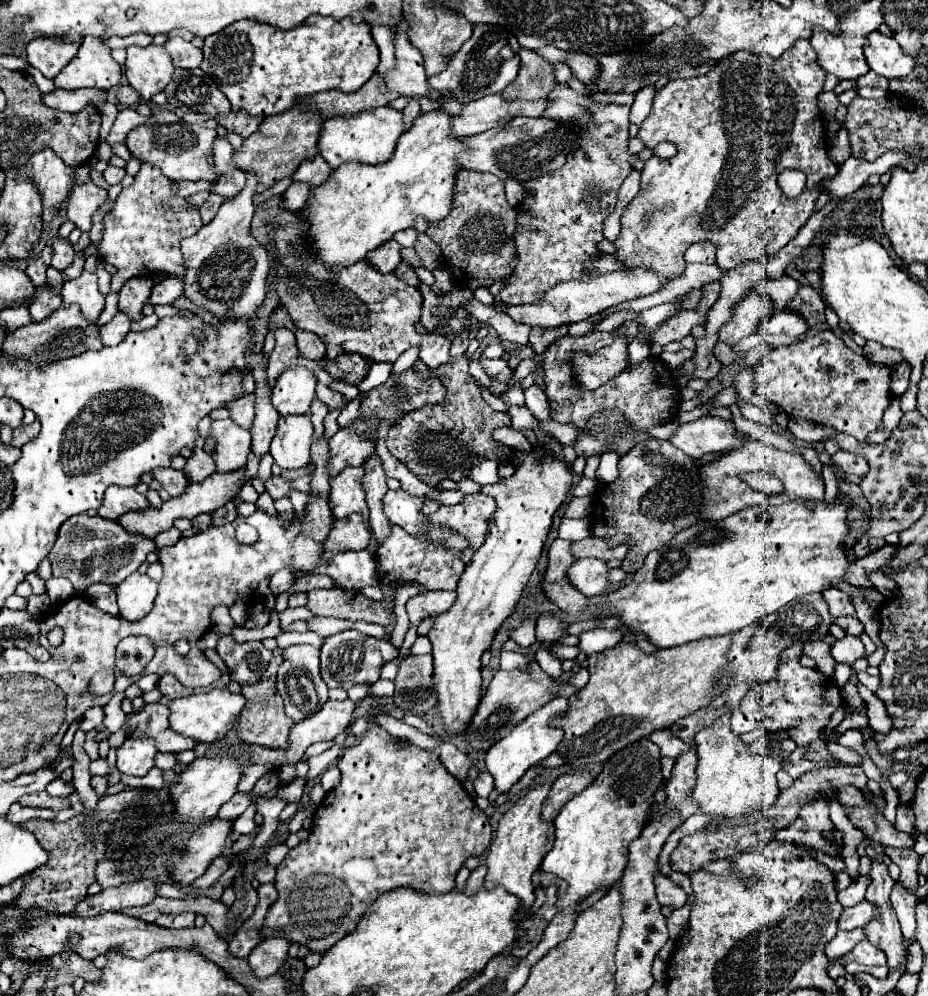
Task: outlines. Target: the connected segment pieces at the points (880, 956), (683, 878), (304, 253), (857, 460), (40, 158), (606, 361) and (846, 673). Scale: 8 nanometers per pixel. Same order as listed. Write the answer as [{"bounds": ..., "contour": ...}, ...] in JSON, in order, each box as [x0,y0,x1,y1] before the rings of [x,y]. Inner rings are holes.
[{"bounds":[839,939,887,965],"contour":[[[863,939],[863,941],[859,941],[859,943],[853,947],[853,951],[849,951],[847,955],[843,955],[843,957],[839,959],[841,965],[847,965],[847,963],[851,963],[851,961],[863,963],[863,965],[885,965],[885,963],[887,963],[887,957],[885,957],[885,953],[883,953],[879,947],[871,945],[867,939]]]},{"bounds":[669,871,693,895],"contour":[[[672,871],[669,875],[669,878],[678,884],[686,893],[687,895],[691,895],[693,890],[691,888],[691,881],[687,874],[683,874],[681,872]]]},{"bounds":[251,197,451,367],"contour":[[[271,197],[257,209],[251,223],[251,235],[257,241],[263,241],[269,253],[277,255],[289,269],[289,281],[275,283],[281,303],[285,303],[285,309],[289,311],[297,329],[311,331],[321,337],[329,359],[351,351],[373,361],[395,361],[413,345],[421,345],[419,357],[427,367],[439,367],[451,359],[451,343],[447,337],[419,335],[415,331],[423,303],[419,289],[409,287],[395,275],[381,275],[367,261],[345,267],[339,275],[329,271],[309,253],[309,241],[305,237],[307,227],[307,221],[299,213],[287,213],[281,209],[281,197]],[[271,231],[275,231],[275,245],[269,243]]]},{"bounds":[831,451,869,477],"contour":[[[839,451],[831,457],[835,461],[835,465],[845,471],[845,473],[851,473],[851,475],[859,475],[863,477],[865,471],[869,471],[869,465],[865,463],[865,459],[861,455],[853,455],[853,453],[847,453],[847,451]]]},{"bounds":[21,149,73,223],"contour":[[[51,149],[35,153],[21,171],[21,179],[31,179],[41,191],[43,221],[49,223],[67,199],[73,185],[73,167],[67,167]]]},{"bounds":[571,331,631,389],"contour":[[[621,331],[617,333],[617,339],[613,339],[611,345],[603,347],[595,353],[573,353],[571,361],[575,367],[575,381],[583,389],[597,389],[599,385],[605,385],[609,379],[619,375],[627,367],[627,345],[631,339],[625,339]]]},{"bounds":[833,663,854,689],"contour":[[[838,663],[835,668],[835,673],[833,676],[834,685],[840,689],[845,685],[845,683],[850,679],[854,669],[851,665],[845,663]]]}]

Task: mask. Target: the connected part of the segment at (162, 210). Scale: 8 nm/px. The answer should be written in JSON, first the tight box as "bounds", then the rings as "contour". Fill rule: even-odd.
{"bounds":[99,163,203,293],"contour":[[[141,163],[133,185],[119,193],[115,207],[103,217],[103,227],[99,251],[107,263],[119,269],[111,279],[111,291],[119,293],[125,285],[125,275],[143,275],[143,267],[151,273],[165,271],[167,275],[183,275],[185,267],[179,241],[195,235],[203,227],[203,221],[197,209],[187,207],[185,199],[175,195],[175,187],[157,167]]]}

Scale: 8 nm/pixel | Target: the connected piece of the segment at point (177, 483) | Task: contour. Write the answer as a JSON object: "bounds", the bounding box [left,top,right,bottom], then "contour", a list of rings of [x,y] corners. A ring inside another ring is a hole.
{"bounds":[153,469,189,497],"contour":[[[155,469],[153,477],[167,489],[172,497],[178,497],[185,491],[185,487],[189,485],[188,478],[184,473],[179,471],[171,471],[171,469]],[[175,489],[175,491],[173,491]]]}

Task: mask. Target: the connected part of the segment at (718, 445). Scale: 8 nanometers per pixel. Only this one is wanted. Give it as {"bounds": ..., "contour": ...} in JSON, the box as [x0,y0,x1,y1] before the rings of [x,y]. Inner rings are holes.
{"bounds":[669,415,743,459],"contour":[[[709,415],[679,425],[677,431],[669,437],[669,441],[693,459],[699,459],[705,453],[725,453],[743,443],[735,435],[735,427],[731,421]]]}

